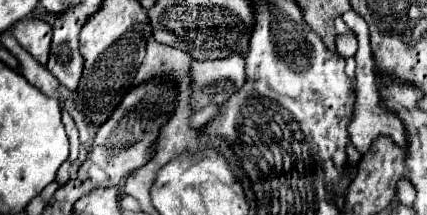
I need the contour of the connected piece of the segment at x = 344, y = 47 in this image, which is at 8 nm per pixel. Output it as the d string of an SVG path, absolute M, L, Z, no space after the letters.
M348 33L348 35L338 35L338 47L336 47L338 55L342 55L344 59L352 57L356 53L356 35Z

